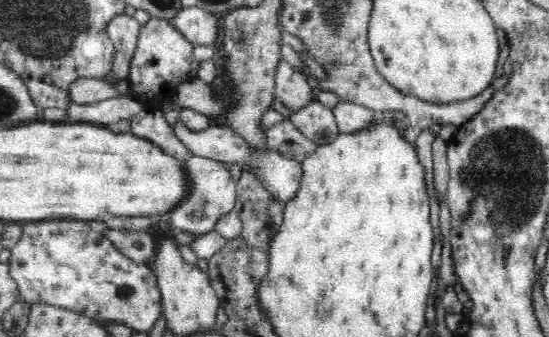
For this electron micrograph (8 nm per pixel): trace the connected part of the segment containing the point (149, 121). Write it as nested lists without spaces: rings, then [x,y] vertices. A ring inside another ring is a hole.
[[[141,111],[131,120],[131,133],[142,137],[161,148],[167,156],[185,161],[191,156],[190,150],[177,136],[174,129],[169,127],[164,113],[157,111]]]

